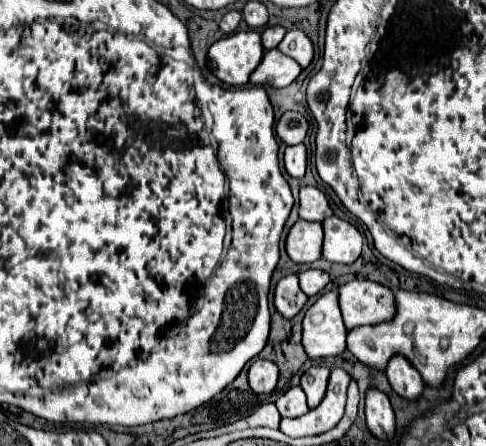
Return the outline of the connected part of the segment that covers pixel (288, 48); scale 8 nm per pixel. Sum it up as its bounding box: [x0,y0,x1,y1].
[279,29,313,69]

